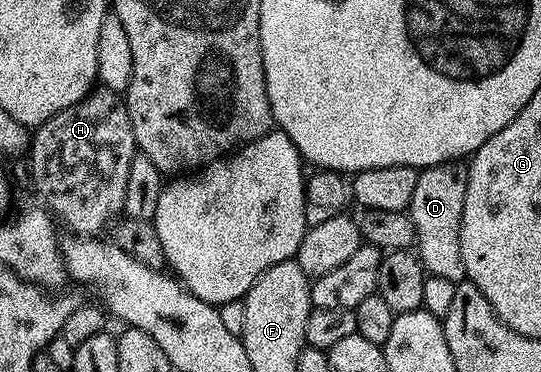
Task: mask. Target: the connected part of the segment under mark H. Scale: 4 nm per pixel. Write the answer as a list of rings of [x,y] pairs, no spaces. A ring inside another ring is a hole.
[[[97,86],[89,91],[79,102],[75,102],[75,106],[67,106],[67,110],[55,114],[55,118],[51,118],[45,124],[40,125],[40,127],[32,133],[31,143],[27,153],[27,161],[29,160],[29,168],[33,171],[33,184],[37,187],[38,194],[45,199],[45,201],[43,201],[44,207],[48,209],[62,225],[65,223],[66,226],[69,227],[68,231],[70,233],[97,238],[102,235],[101,231],[103,231],[105,227],[106,231],[106,229],[122,215],[125,207],[125,195],[127,194],[127,173],[131,171],[131,162],[134,156],[138,155],[138,152],[139,149],[135,142],[135,134],[131,130],[131,118],[127,114],[127,106],[125,105],[122,93],[112,92],[106,88]]]

